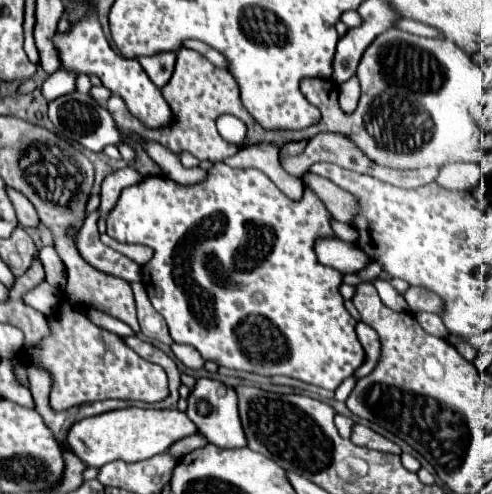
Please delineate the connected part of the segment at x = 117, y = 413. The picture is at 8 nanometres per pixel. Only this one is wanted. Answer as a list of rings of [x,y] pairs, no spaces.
[[[123,408],[111,410],[93,418],[85,418],[69,430],[67,444],[87,466],[101,468],[113,460],[139,462],[163,454],[171,444],[179,442],[185,436],[197,434],[197,426],[187,418],[185,412],[171,410],[153,410],[153,408]]]

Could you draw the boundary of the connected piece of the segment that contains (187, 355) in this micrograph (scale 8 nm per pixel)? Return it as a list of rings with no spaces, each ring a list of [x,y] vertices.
[[[173,344],[171,350],[189,368],[203,368],[203,364],[205,364],[201,354],[193,346],[189,346],[189,344]]]

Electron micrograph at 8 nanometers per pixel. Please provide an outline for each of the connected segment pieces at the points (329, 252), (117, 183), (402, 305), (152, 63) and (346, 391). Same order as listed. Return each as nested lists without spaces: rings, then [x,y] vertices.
[[[339,238],[317,240],[315,252],[319,262],[341,270],[343,274],[357,274],[369,264],[369,256],[365,256],[365,252],[357,244],[347,244]]]
[[[131,166],[109,174],[101,184],[101,212],[107,214],[119,200],[121,190],[131,184],[137,184],[139,180],[141,180],[141,174],[135,172],[135,168],[131,168]]]
[[[373,280],[373,286],[377,288],[381,300],[391,308],[391,310],[397,310],[397,312],[409,311],[409,306],[407,302],[401,298],[401,294],[387,282],[387,280]]]
[[[159,52],[153,56],[139,56],[137,62],[143,66],[147,76],[159,88],[163,88],[171,80],[171,74],[175,68],[175,58],[177,58],[177,52]]]
[[[349,376],[347,380],[343,380],[343,382],[339,384],[339,388],[335,390],[335,398],[337,398],[337,400],[341,400],[341,402],[345,402],[345,400],[347,400],[347,396],[351,394],[351,390],[355,388],[355,382],[357,382],[357,378],[355,378],[355,376]]]

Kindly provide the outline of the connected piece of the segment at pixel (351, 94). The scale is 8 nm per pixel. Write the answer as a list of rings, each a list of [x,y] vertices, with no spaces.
[[[353,76],[349,78],[347,82],[339,84],[339,106],[343,108],[345,114],[353,112],[357,108],[357,102],[359,102],[359,80]]]

